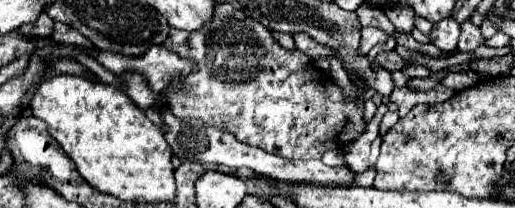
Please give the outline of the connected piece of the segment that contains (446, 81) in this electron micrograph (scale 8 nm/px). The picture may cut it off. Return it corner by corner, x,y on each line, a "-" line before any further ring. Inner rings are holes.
469,71
467,73
449,72
444,77
441,84
448,88
451,88
458,93
460,91
463,91
464,89
467,89
468,87
476,85
477,82
478,76
473,71

